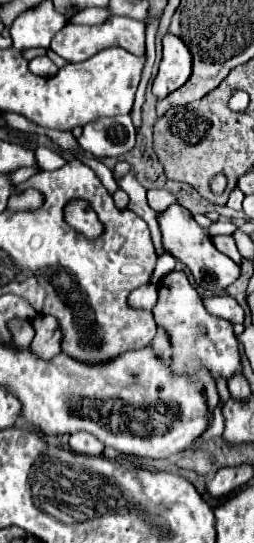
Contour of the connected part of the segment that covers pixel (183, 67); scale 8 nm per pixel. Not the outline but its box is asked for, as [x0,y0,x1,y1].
[153,33,193,99]

